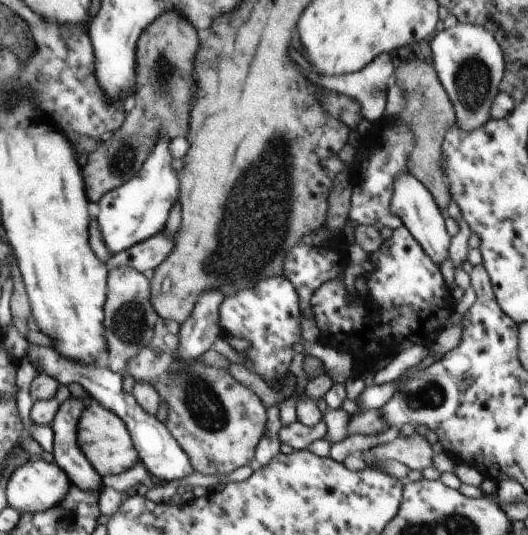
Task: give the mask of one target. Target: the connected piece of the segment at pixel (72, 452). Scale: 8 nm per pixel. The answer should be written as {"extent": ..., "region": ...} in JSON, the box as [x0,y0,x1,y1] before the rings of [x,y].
{"extent":[50,396,104,492],"region":[[[71,396],[59,406],[50,426],[54,432],[53,457],[70,479],[83,491],[102,492],[104,484],[101,474],[88,462],[77,443],[77,426],[86,407],[81,399]]]}

